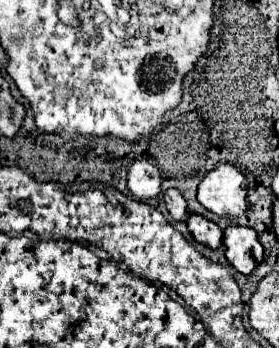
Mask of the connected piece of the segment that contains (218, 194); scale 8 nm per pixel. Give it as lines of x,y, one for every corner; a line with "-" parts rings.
219,163
199,185
199,203
217,217
243,217
247,213
247,177
229,163

